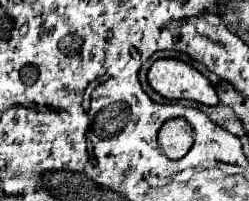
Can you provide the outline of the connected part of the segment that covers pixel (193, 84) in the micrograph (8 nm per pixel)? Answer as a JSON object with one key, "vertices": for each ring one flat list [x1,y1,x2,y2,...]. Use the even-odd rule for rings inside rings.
{"vertices":[[159,59,149,69,151,87,167,99,191,99,203,105,217,105,219,97,211,81,195,67,179,59]]}

